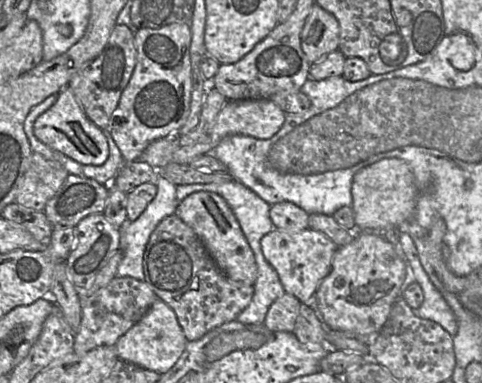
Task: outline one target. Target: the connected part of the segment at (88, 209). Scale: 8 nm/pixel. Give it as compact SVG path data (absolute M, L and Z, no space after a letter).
M69 175L46 203L43 213L53 228L75 227L91 214L103 214L109 189L94 179Z

